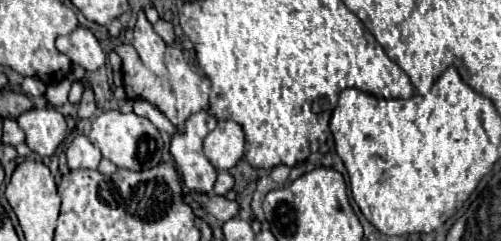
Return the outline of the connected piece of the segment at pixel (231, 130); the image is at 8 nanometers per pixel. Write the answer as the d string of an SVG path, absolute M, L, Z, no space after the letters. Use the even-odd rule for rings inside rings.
M220 121L204 139L204 153L216 171L228 171L244 157L244 131L234 121Z

